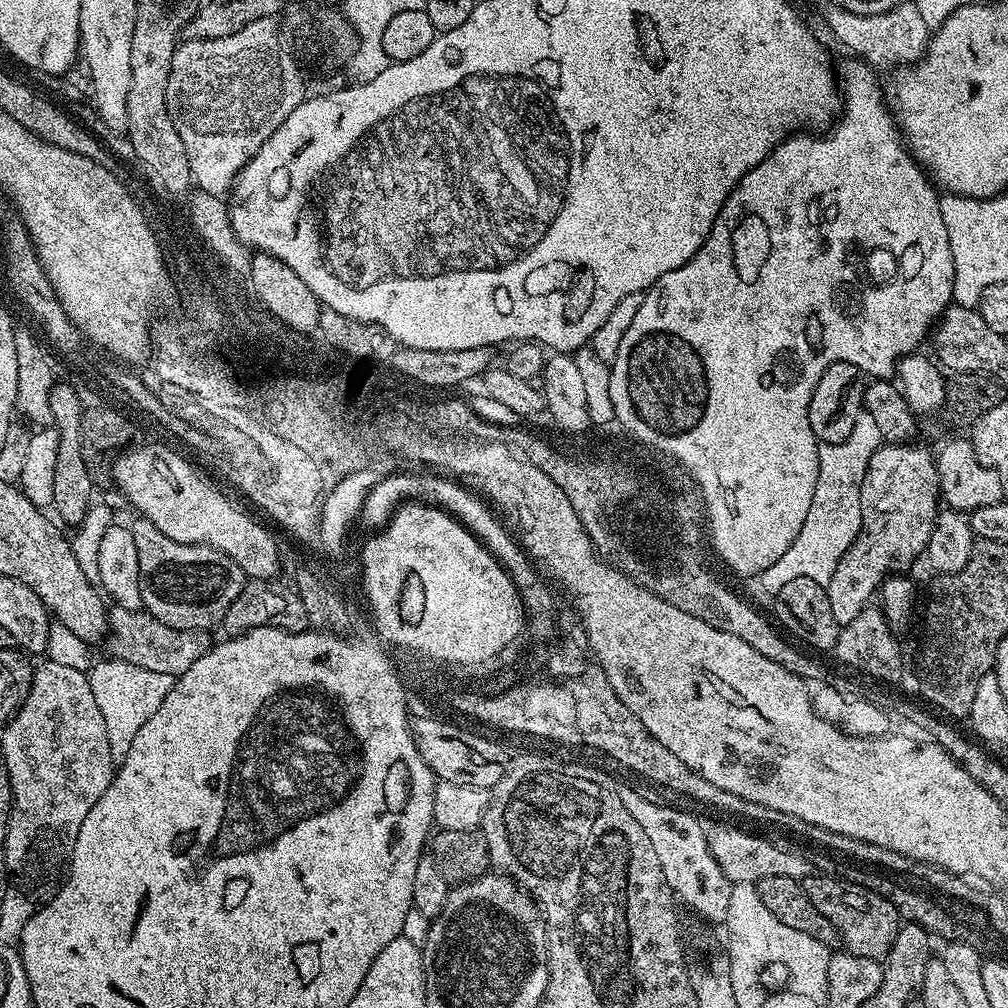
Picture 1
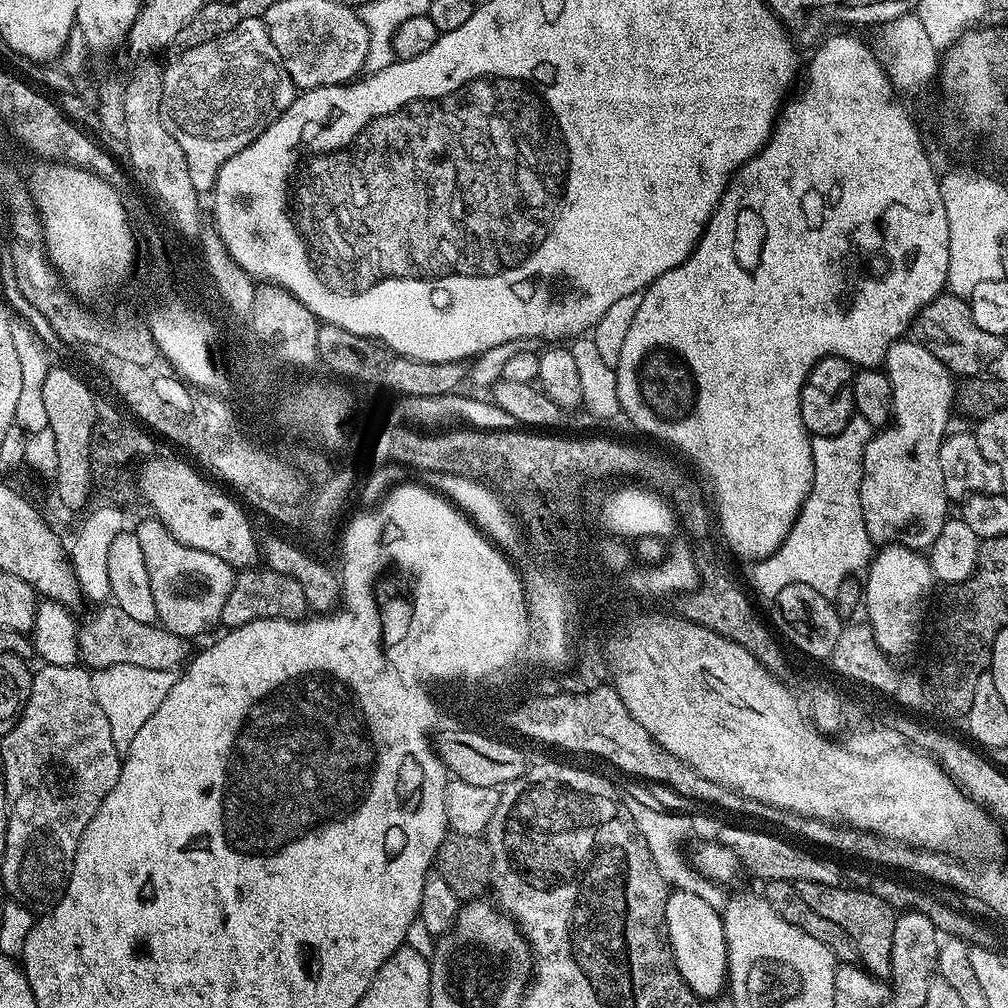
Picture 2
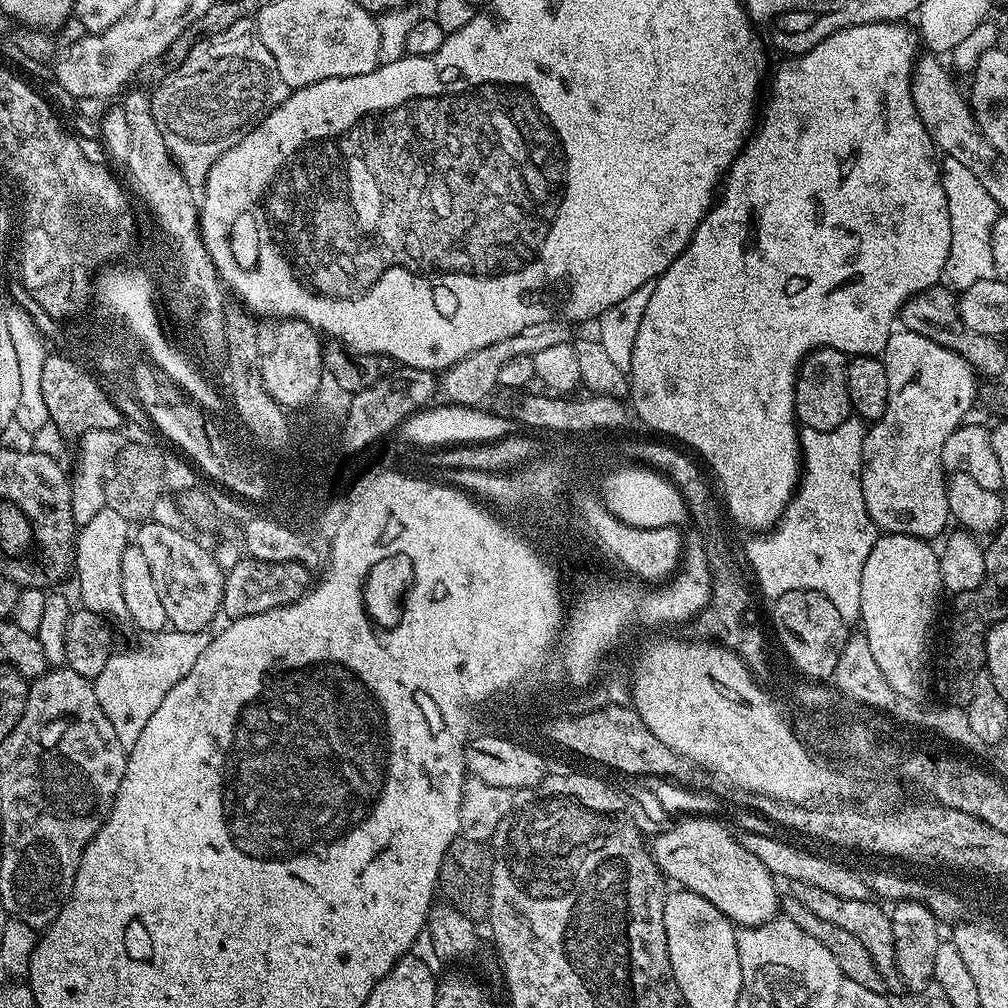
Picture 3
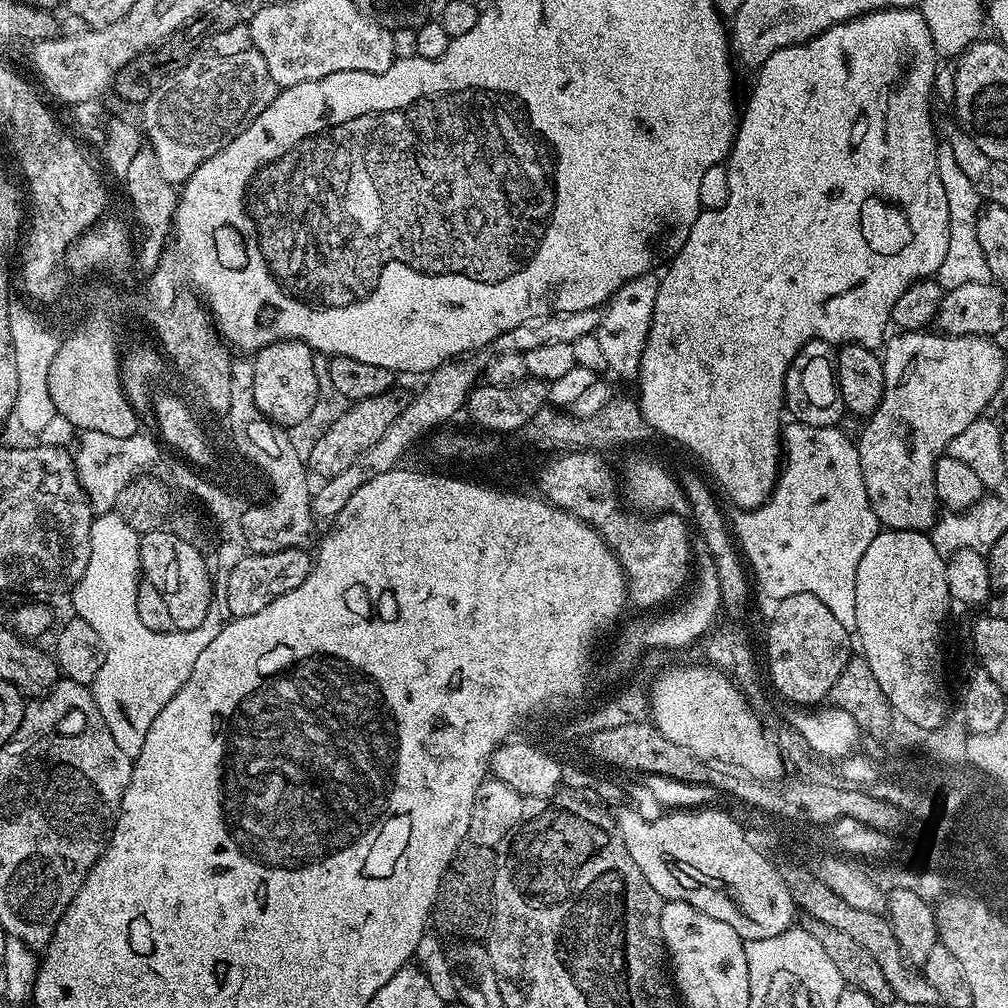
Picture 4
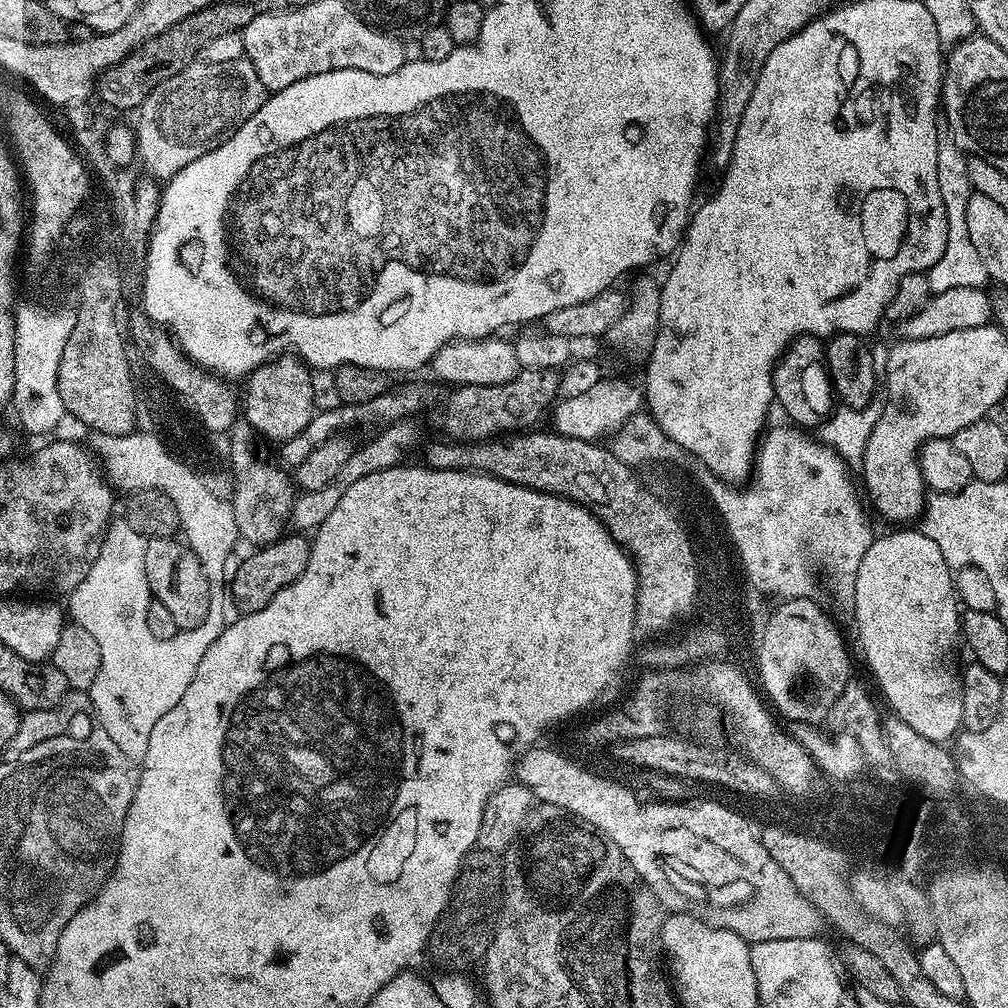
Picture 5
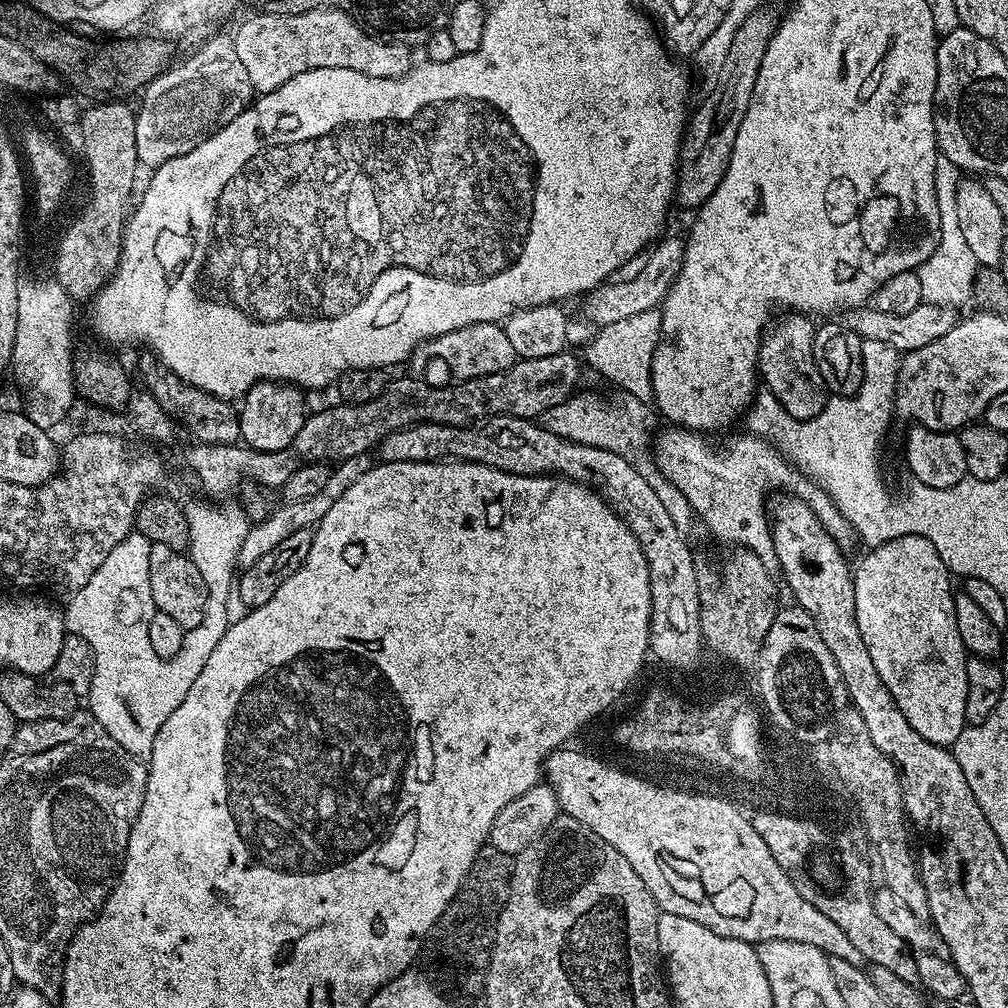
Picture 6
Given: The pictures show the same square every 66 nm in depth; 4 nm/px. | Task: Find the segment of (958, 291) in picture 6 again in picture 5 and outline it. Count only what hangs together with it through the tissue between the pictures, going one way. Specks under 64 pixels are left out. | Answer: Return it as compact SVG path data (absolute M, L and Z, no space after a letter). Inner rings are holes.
M943 114L936 117L936 133L938 134L938 190L942 190L942 202L946 206L948 229L946 230L946 250L942 250L942 258L934 262L926 275L933 293L959 288L984 288L989 283L986 266L982 266L982 258L978 258L974 246L970 242L970 233L966 226L966 208L971 198L972 184L968 181L968 160L952 141L948 123Z

